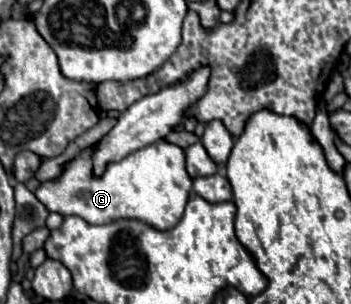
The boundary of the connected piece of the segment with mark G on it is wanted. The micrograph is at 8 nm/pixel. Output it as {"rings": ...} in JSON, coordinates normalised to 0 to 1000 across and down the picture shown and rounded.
{"rings":[[[450,461],[427,487],[399,487],[342,533],[308,539],[285,586],[262,579],[256,493],[245,487],[205,526],[160,599],[125,599],[103,625],[103,651],[142,691],[182,711],[217,704],[256,737],[308,737],[370,717],[422,730],[439,757],[484,757],[524,704],[524,678],[547,632],[547,586],[530,566],[524,493]]]}

